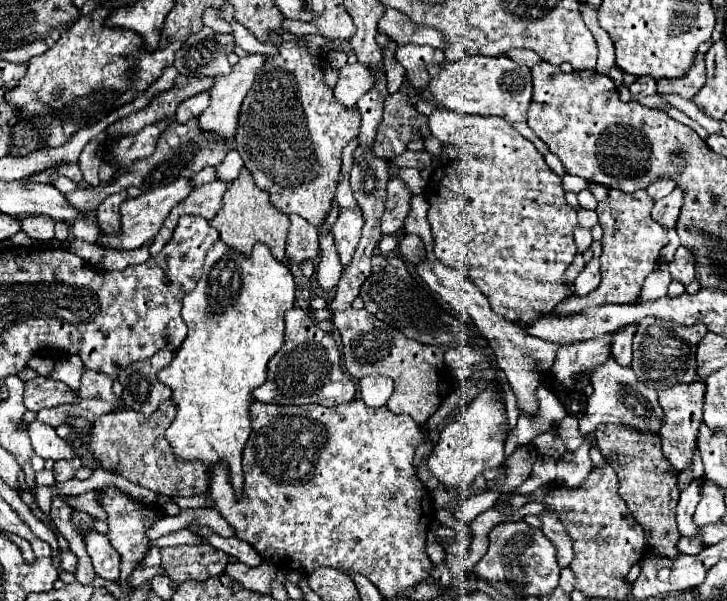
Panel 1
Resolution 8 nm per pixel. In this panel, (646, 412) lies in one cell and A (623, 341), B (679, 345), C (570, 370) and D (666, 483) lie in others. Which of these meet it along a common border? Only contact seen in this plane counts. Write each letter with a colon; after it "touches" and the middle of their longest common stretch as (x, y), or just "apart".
A: touches (618, 363)
B: touches (642, 381)
C: touches (597, 367)
D: touches (628, 426)

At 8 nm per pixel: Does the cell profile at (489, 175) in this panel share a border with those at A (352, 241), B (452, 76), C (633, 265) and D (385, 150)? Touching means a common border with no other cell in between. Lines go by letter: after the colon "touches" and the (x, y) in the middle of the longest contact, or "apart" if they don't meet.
A: apart
B: touches (497, 115)
C: touches (560, 302)
D: touches (429, 126)

